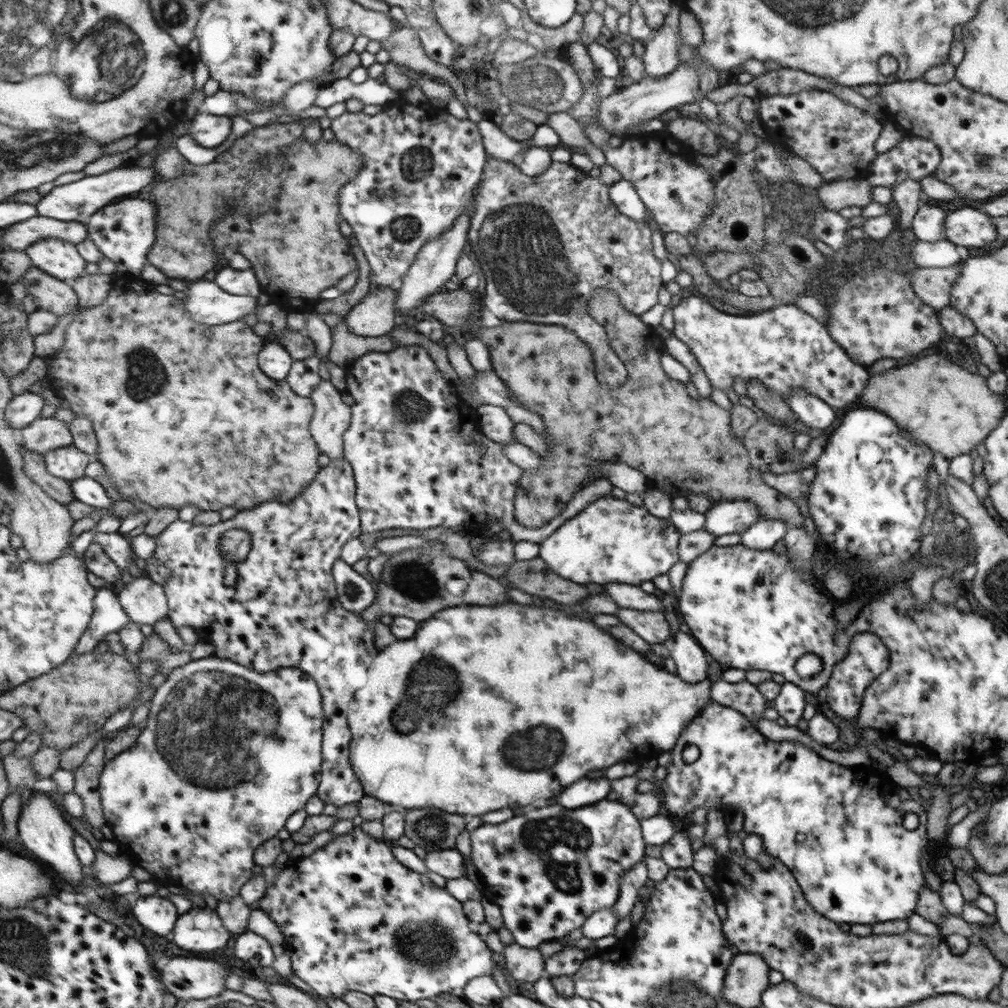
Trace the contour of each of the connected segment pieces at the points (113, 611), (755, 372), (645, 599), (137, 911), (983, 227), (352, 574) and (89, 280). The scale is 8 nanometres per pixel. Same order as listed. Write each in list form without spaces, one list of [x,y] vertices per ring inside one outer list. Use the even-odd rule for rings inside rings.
[[[101,589],[94,598],[94,606],[94,626],[90,626],[86,638],[82,638],[81,644],[75,650],[76,654],[83,655],[96,651],[104,642],[104,636],[122,630],[133,621],[121,603],[119,594],[114,590]]]
[[[690,294],[671,311],[675,322],[671,330],[672,336],[687,344],[710,379],[711,386],[720,388],[724,393],[727,393],[734,384],[734,378],[740,378],[744,382],[759,380],[766,388],[778,393],[784,399],[803,388],[830,406],[846,408],[848,402],[858,400],[858,396],[868,385],[869,377],[872,376],[865,365],[856,364],[846,354],[846,351],[830,336],[828,327],[793,304],[777,303],[766,311],[730,314],[726,313],[726,309],[718,310],[718,306],[714,306],[714,299]]]
[[[611,583],[603,588],[602,595],[610,596],[620,608],[665,611],[662,601],[654,595],[646,594],[639,586]]]
[[[150,896],[133,900],[132,911],[144,928],[171,938],[181,917],[178,906],[168,897]]]
[[[963,207],[948,213],[945,220],[945,238],[955,245],[986,248],[1000,237],[992,216],[974,207]]]
[[[338,560],[335,564],[335,577],[340,599],[352,612],[360,614],[375,601],[372,584],[362,574],[354,571],[348,562]]]
[[[99,272],[95,275],[85,274],[78,278],[76,282],[71,282],[75,286],[81,306],[84,309],[96,306],[102,306],[111,295],[114,287],[112,286],[111,275]]]

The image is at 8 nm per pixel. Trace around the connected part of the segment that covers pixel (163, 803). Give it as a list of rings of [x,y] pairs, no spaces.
[[[217,654],[210,658],[192,660],[177,667],[158,688],[152,700],[150,715],[145,723],[143,734],[132,746],[107,764],[102,773],[101,795],[106,820],[113,829],[120,852],[135,867],[148,866],[163,882],[173,882],[200,894],[211,894],[219,901],[230,900],[242,894],[244,885],[252,880],[257,865],[257,852],[265,842],[277,837],[288,821],[299,810],[304,810],[319,794],[323,781],[323,749],[325,746],[324,704],[318,682],[300,668],[276,670],[274,674],[260,674],[249,666],[220,658]]]

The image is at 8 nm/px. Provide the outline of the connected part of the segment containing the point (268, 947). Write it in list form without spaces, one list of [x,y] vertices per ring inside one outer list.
[[[250,931],[237,936],[233,946],[238,952],[238,958],[242,960],[260,960],[262,966],[268,967],[276,962],[276,952],[270,940],[256,932]]]

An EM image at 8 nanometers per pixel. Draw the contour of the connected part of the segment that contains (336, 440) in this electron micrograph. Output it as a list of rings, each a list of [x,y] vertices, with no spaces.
[[[323,380],[312,396],[317,403],[313,435],[331,461],[346,460],[345,434],[350,430],[351,406],[344,402],[343,393],[331,380]]]

